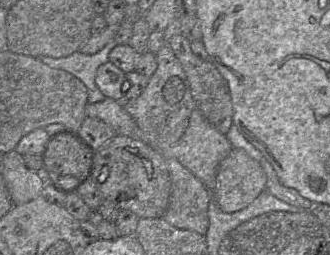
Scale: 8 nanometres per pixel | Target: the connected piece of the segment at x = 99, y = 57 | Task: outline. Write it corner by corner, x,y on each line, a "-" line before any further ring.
114,41
109,42
99,52
88,55
79,51
67,57
36,57
47,66
64,70
78,78
87,88
88,103
98,103
106,97
100,91
95,82
96,72
99,66
109,61
109,53
116,46

